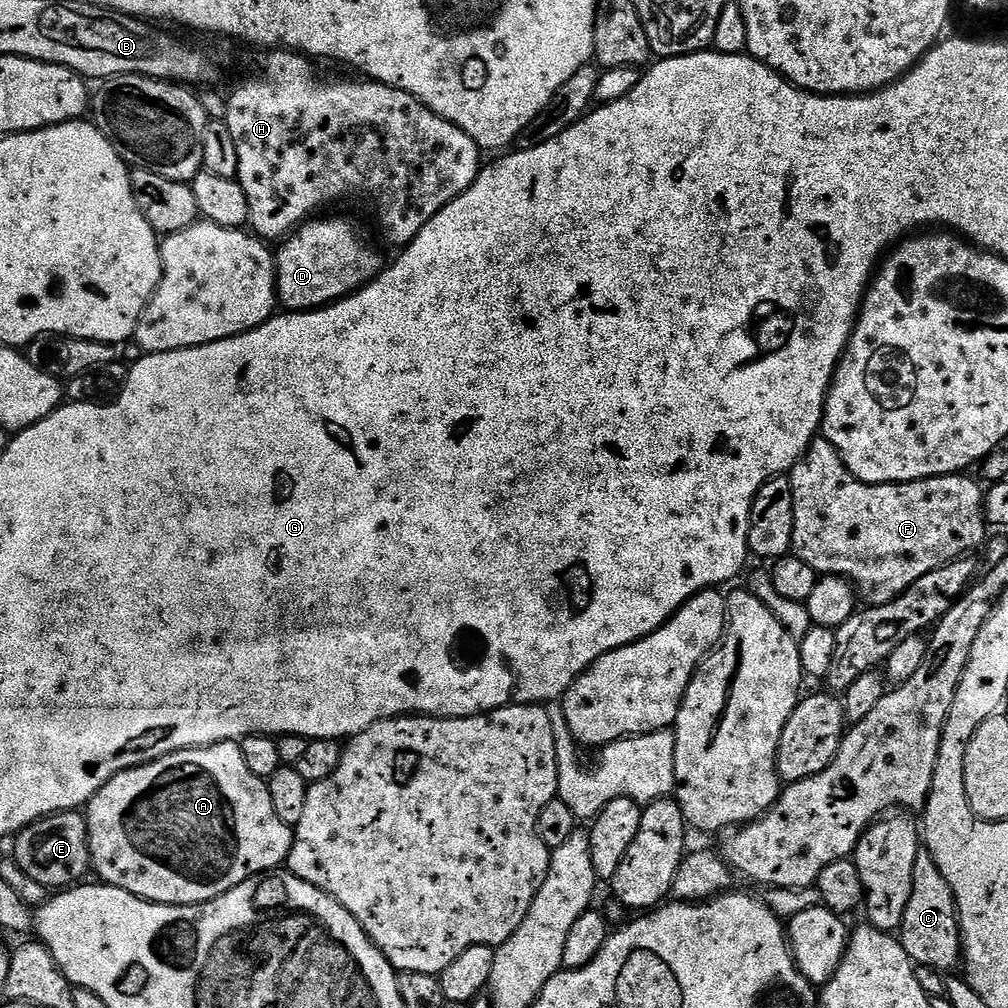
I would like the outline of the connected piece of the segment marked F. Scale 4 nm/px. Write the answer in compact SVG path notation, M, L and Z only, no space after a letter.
M817 438L812 441L804 457L793 466L790 473L792 493L794 494L794 534L792 535L791 555L801 559L806 566L812 567L820 576L841 576L844 580L849 581L857 597L865 605L875 606L894 602L894 598L898 598L907 588L914 586L914 582L918 582L918 578L938 570L942 565L949 564L951 560L958 560L962 556L975 553L975 548L983 542L984 528L986 529L984 518L985 489L979 488L970 477L971 475L968 474L957 474L954 476L935 476L905 484L867 484L854 474L850 474L850 470L842 462L835 446L828 440Z

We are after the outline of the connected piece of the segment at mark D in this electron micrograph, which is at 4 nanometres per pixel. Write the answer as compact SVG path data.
M336 214L300 225L275 249L276 295L288 312L311 312L335 304L371 284L385 267L386 260L368 245L354 221L332 215Z

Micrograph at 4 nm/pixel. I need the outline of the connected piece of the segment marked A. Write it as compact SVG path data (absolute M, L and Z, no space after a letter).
M223 740L217 744L211 744L209 748L191 748L190 750L178 750L174 754L166 754L162 758L158 758L149 764L143 764L137 768L131 768L125 772L119 772L114 778L110 778L110 782L106 782L106 786L102 786L102 790L98 790L98 794L94 794L94 798L90 798L86 805L84 812L84 821L88 827L88 845L90 846L90 858L92 863L90 865L93 873L97 872L99 879L103 883L126 890L130 894L134 894L140 900L149 900L151 904L201 904L207 900L218 898L222 894L226 894L226 890L234 890L234 886L238 886L242 882L253 879L261 874L271 873L273 870L279 869L281 865L287 861L290 850L292 849L292 838L294 835L293 829L286 826L286 822L282 822L282 818L278 818L278 814L274 814L274 806L270 802L270 790L268 789L266 781L258 778L258 774L250 774L250 766L246 766L246 758L242 758L242 750L239 743L234 740Z

